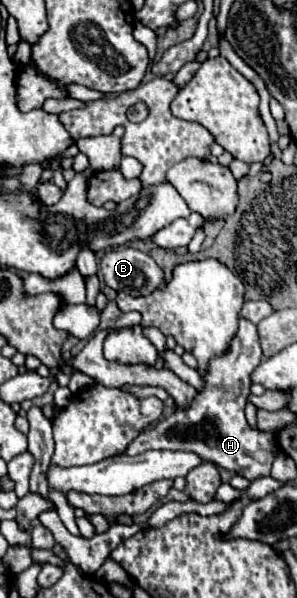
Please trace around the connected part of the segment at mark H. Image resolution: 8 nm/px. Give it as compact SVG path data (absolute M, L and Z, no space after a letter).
M241 318L239 332L231 344L231 350L225 356L211 360L209 364L205 376L205 390L197 394L197 398L191 402L187 410L175 410L171 416L163 418L153 430L141 432L125 448L123 454L137 456L147 450L187 450L199 454L205 462L213 462L225 470L241 474L249 482L261 476L269 476L271 464L275 460L275 434L249 428L243 414L251 386L249 376L259 366L261 358L263 356L257 326L247 318Z

